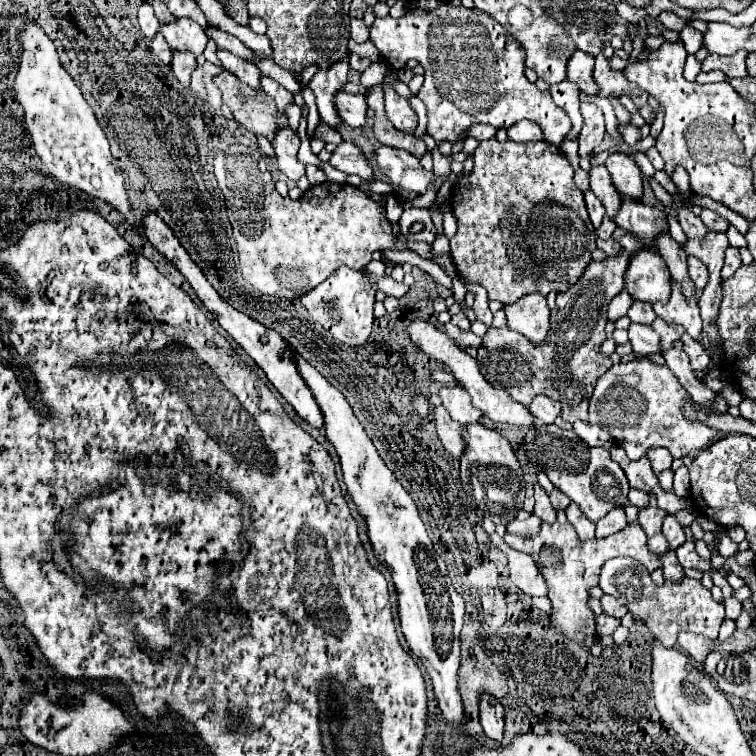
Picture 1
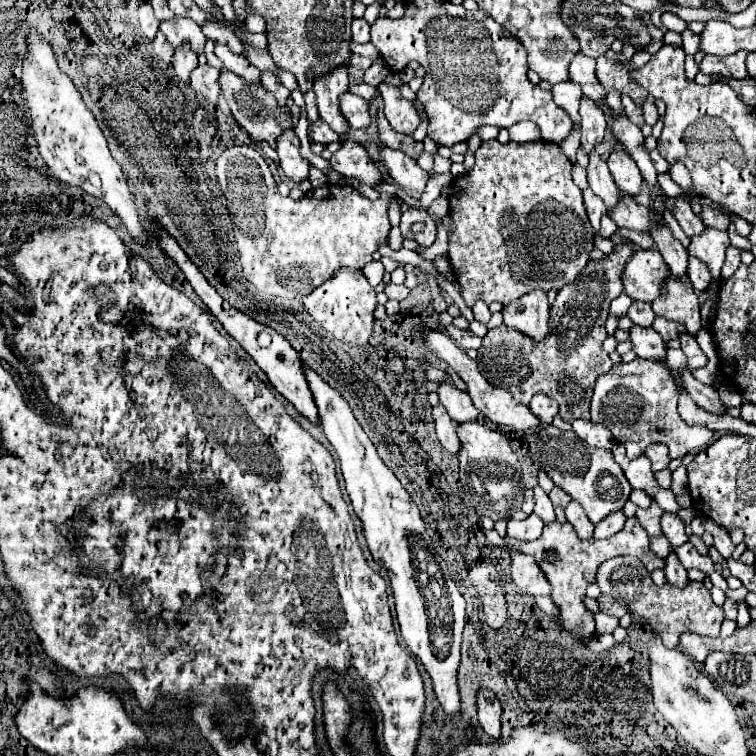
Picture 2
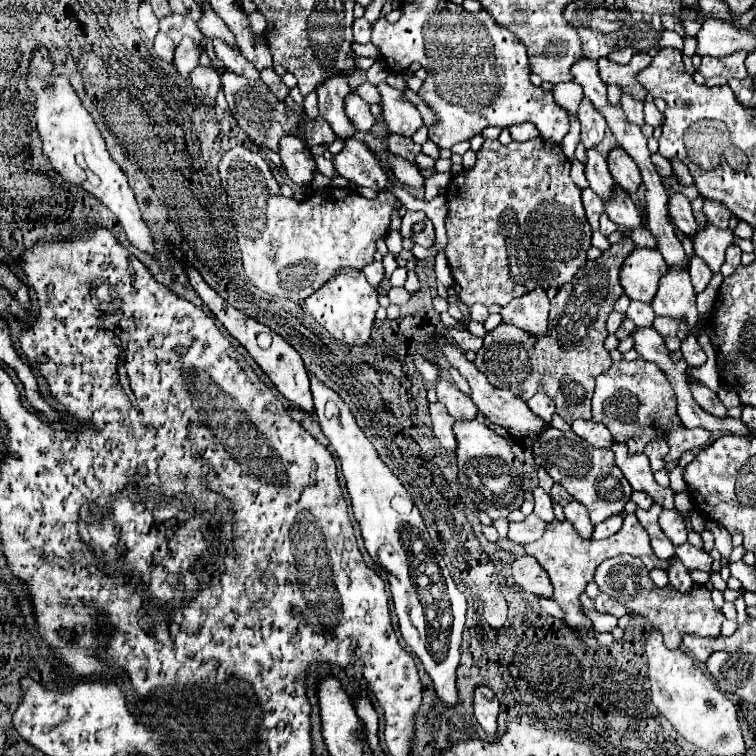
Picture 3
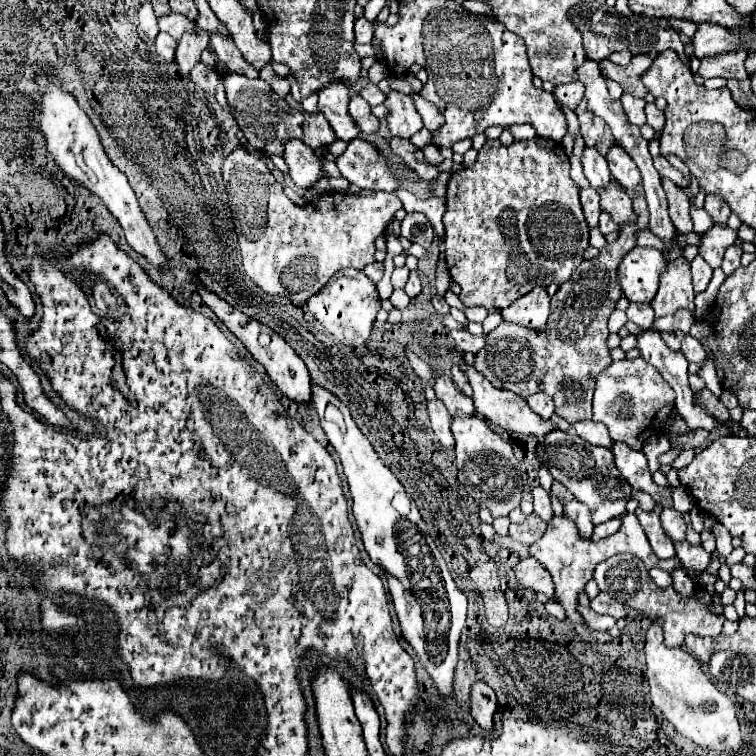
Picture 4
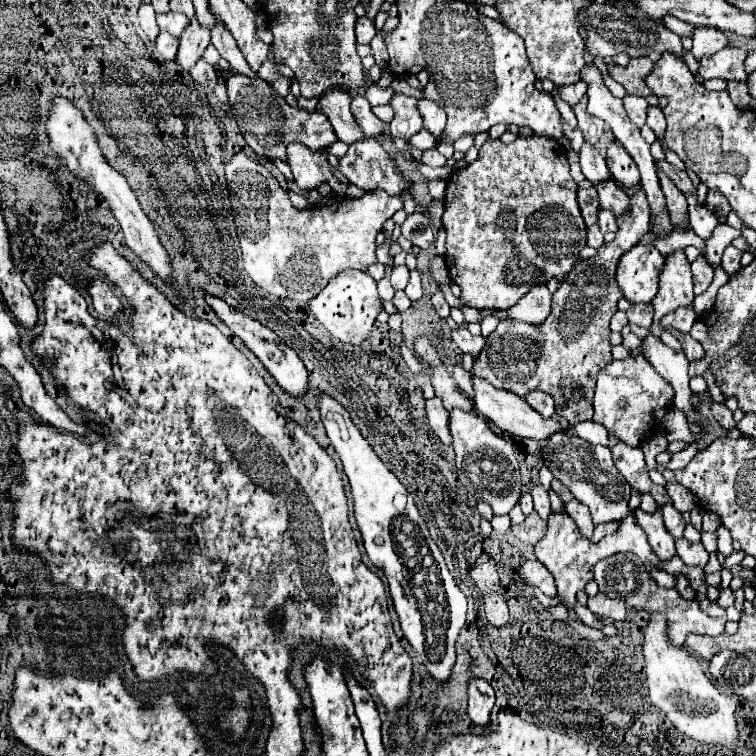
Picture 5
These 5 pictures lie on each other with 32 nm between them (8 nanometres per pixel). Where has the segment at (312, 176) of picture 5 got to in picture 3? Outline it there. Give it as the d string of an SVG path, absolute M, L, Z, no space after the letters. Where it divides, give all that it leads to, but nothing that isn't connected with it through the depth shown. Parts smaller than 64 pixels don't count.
M286 134L280 140L280 150L278 150L284 170L288 174L288 178L296 184L296 186L304 186L310 184L312 180L312 172L316 170L314 160L304 152L304 144L298 136L294 134Z

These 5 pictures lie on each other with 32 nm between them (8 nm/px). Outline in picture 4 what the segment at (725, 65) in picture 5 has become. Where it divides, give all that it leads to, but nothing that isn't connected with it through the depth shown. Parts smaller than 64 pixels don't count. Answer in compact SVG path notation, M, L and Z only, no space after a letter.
M736 50L736 52L728 52L728 54L708 56L708 58L702 60L702 66L700 66L698 74L700 74L702 78L722 76L722 78L746 80L746 78L748 78L748 72L746 72L746 68L744 68L746 56L748 56L746 50Z

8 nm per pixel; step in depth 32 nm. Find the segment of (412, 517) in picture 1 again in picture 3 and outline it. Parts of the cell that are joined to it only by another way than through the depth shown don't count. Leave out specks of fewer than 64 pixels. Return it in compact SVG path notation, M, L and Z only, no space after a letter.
M310 374L310 386L322 432L340 458L346 488L352 500L352 510L356 520L360 522L366 550L376 564L382 564L388 570L388 582L394 610L400 622L400 634L434 680L434 690L442 704L452 710L458 704L456 668L460 662L466 598L456 588L446 562L432 546L422 516L410 494L392 474L392 470L378 458L376 448L356 424L348 404L332 388L322 384L314 374Z

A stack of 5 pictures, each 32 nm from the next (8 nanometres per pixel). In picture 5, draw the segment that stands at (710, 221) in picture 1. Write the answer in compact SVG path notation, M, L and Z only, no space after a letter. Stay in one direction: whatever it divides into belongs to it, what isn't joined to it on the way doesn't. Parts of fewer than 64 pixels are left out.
M710 190L708 196L706 196L706 208L716 216L716 220L718 220L720 224L724 224L726 216L730 214L730 204L728 204L728 200L726 200L724 196L716 194L714 190Z

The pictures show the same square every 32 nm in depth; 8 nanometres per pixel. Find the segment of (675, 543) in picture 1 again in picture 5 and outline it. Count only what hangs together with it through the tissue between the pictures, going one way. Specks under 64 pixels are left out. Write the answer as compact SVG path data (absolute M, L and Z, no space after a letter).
M672 504L662 506L662 518L664 518L664 526L666 526L666 530L674 536L674 540L678 540L678 538L684 536L686 522L684 522L682 514L680 514Z

